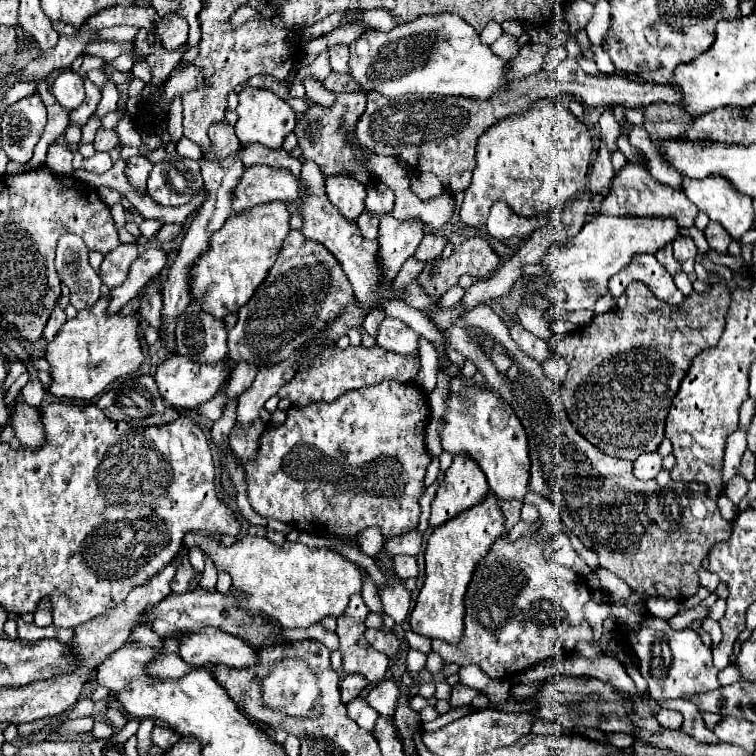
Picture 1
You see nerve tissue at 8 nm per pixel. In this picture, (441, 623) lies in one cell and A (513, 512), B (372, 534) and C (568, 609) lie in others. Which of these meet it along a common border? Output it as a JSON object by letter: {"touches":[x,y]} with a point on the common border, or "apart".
{"A":{"touches":[502,514]},"B":"apart","C":{"touches":[465,594]}}

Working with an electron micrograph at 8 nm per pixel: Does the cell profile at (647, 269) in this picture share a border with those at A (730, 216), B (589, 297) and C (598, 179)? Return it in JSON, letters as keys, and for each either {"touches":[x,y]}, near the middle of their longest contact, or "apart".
{"A":"apart","B":{"touches":[626,265]},"C":"apart"}

